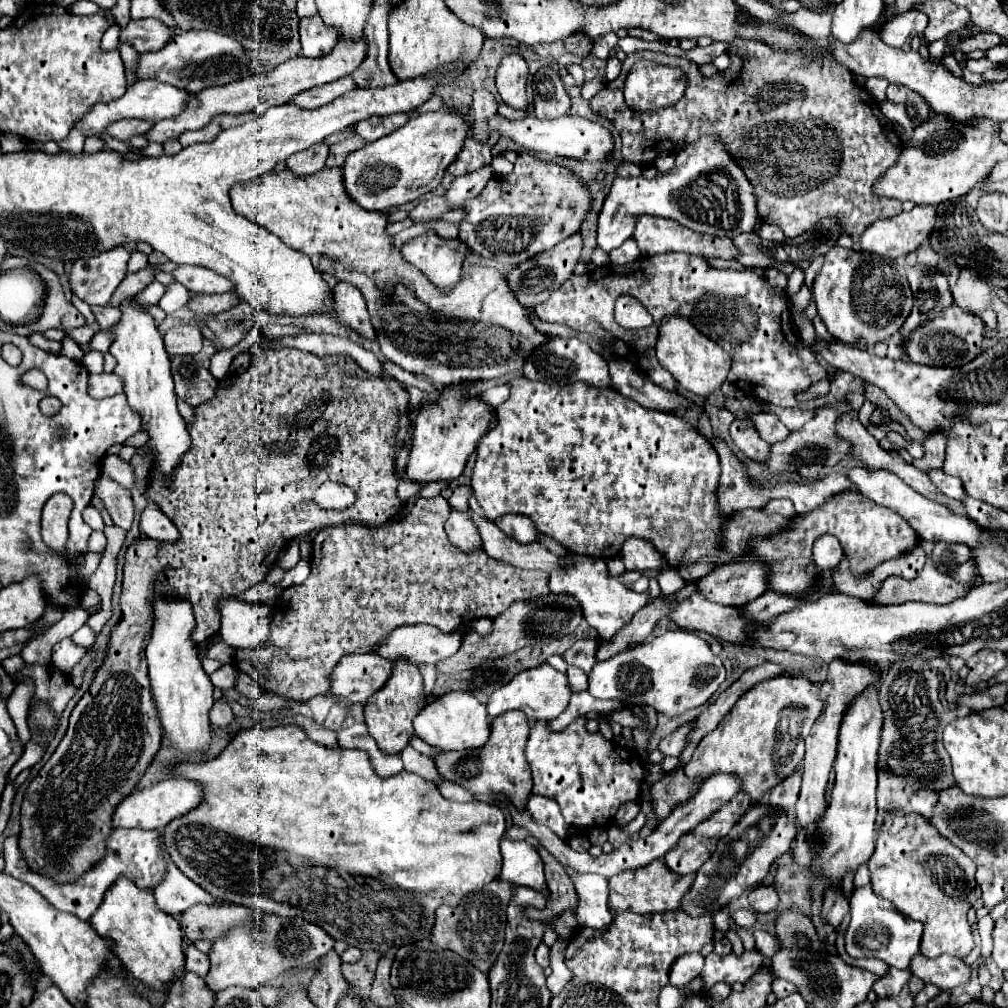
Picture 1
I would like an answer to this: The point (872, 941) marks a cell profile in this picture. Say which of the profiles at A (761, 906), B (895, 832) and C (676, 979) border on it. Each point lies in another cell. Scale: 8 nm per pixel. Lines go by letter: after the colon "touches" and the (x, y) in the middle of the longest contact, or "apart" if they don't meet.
A: apart
B: touches (901, 912)
C: apart

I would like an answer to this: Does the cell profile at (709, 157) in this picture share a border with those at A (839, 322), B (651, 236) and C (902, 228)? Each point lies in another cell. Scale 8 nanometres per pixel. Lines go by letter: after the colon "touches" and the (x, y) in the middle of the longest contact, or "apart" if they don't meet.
A: apart
B: touches (678, 223)
C: apart

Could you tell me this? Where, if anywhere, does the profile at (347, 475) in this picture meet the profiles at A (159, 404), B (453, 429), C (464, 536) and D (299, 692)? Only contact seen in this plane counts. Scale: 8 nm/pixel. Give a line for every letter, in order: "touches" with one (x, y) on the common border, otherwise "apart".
A: touches (181, 459)
B: touches (411, 429)
C: apart
D: touches (357, 524)

